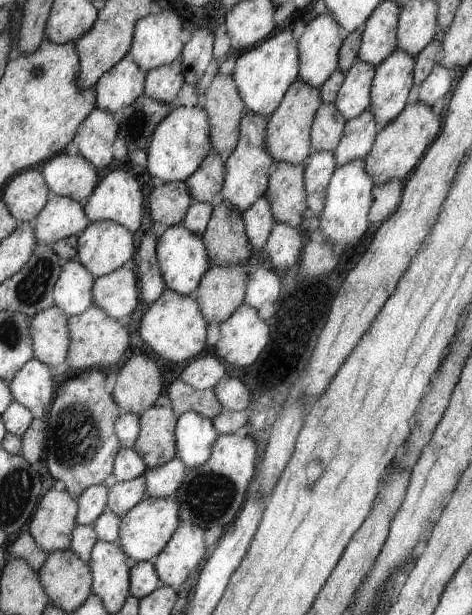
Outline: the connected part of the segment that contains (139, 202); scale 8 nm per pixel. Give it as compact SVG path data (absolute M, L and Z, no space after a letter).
M118 169L100 181L83 208L92 222L115 221L134 233L142 225L146 197L140 183Z

